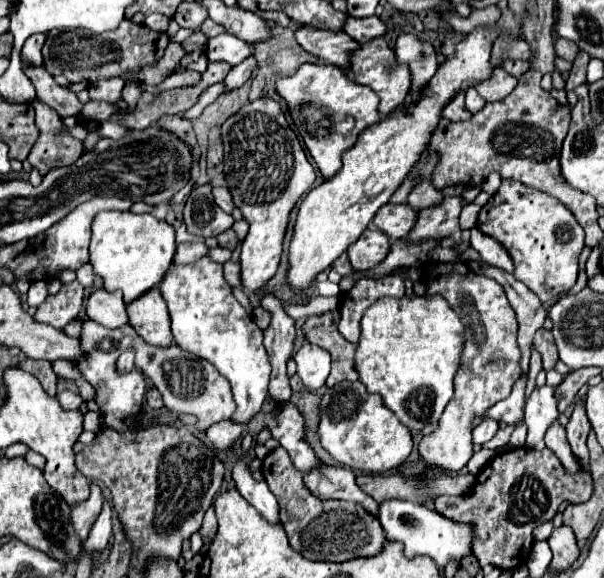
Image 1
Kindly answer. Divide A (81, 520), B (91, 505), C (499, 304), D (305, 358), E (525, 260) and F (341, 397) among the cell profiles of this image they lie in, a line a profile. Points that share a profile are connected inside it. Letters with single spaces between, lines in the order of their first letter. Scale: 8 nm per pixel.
A B
C
D
E
F

